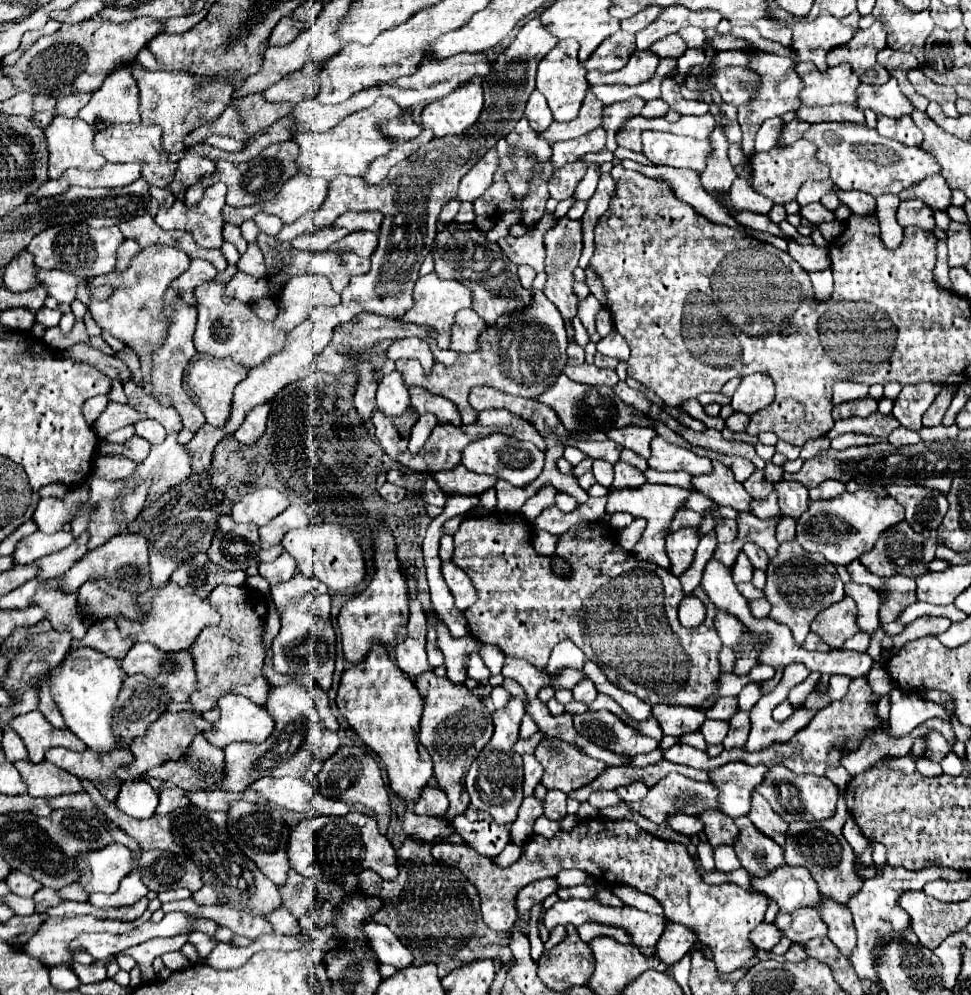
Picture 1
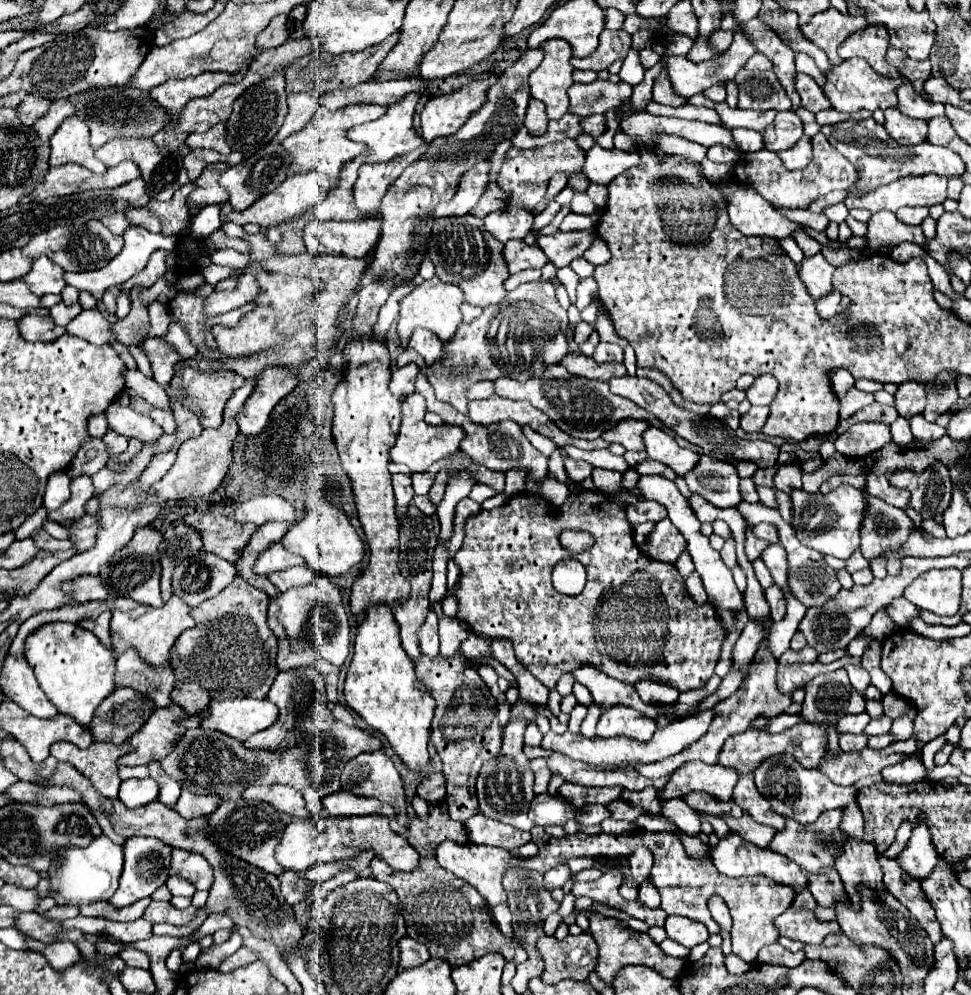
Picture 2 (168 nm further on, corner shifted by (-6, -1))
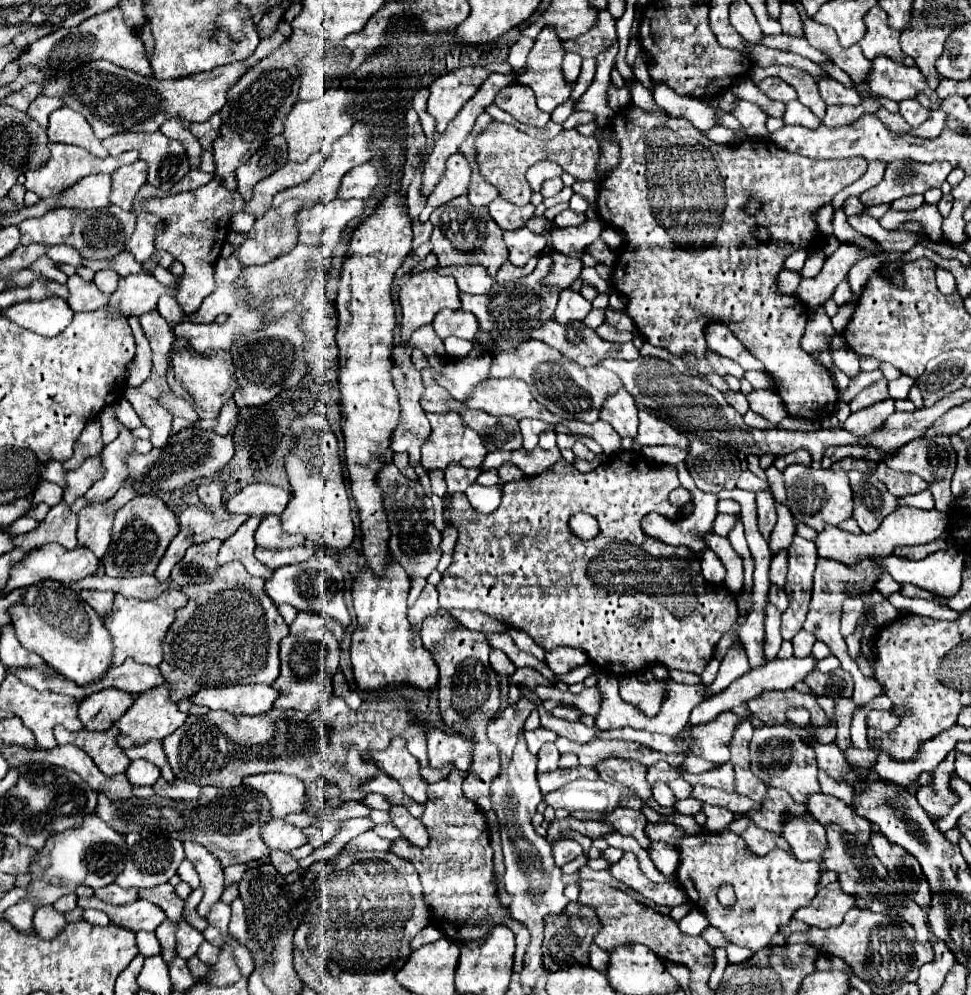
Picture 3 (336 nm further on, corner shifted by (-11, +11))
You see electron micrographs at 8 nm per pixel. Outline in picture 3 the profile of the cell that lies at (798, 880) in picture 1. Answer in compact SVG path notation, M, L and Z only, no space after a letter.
M738 817L734 823L728 825L728 831L740 835L748 843L748 849L752 853L766 855L766 853L770 853L772 849L778 849L778 847L788 851L788 843L784 843L784 837L774 835L770 831L764 831L764 829L756 827L756 823L746 823L746 821L752 821L752 819Z

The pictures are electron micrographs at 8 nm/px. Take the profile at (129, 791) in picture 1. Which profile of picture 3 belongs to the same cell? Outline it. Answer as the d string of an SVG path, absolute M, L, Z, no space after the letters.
M134 759L128 769L126 769L126 777L132 785L154 785L156 779L160 777L160 769L156 769L156 765L144 761L144 759Z

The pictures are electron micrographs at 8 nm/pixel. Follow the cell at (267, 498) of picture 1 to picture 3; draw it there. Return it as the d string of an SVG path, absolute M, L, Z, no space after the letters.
M252 483L244 487L240 493L226 501L226 509L230 513L244 513L244 515L280 515L290 501L290 491L268 485L268 483Z

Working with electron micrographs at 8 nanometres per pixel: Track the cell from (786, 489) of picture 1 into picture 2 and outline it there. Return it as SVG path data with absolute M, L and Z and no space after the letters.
M787 463L787 465L779 465L777 475L775 475L775 487L787 495L791 495L791 491L795 487L801 487L801 467L795 463Z

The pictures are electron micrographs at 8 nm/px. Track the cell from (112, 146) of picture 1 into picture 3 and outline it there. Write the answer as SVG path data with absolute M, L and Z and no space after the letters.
M154 131L154 133L116 133L108 139L102 141L104 147L108 149L110 155L120 155L124 151L136 149L140 153L140 159L146 161L148 165L148 183L162 189L162 191L170 191L188 171L188 157L186 151L182 147L180 141L166 137L162 131Z

